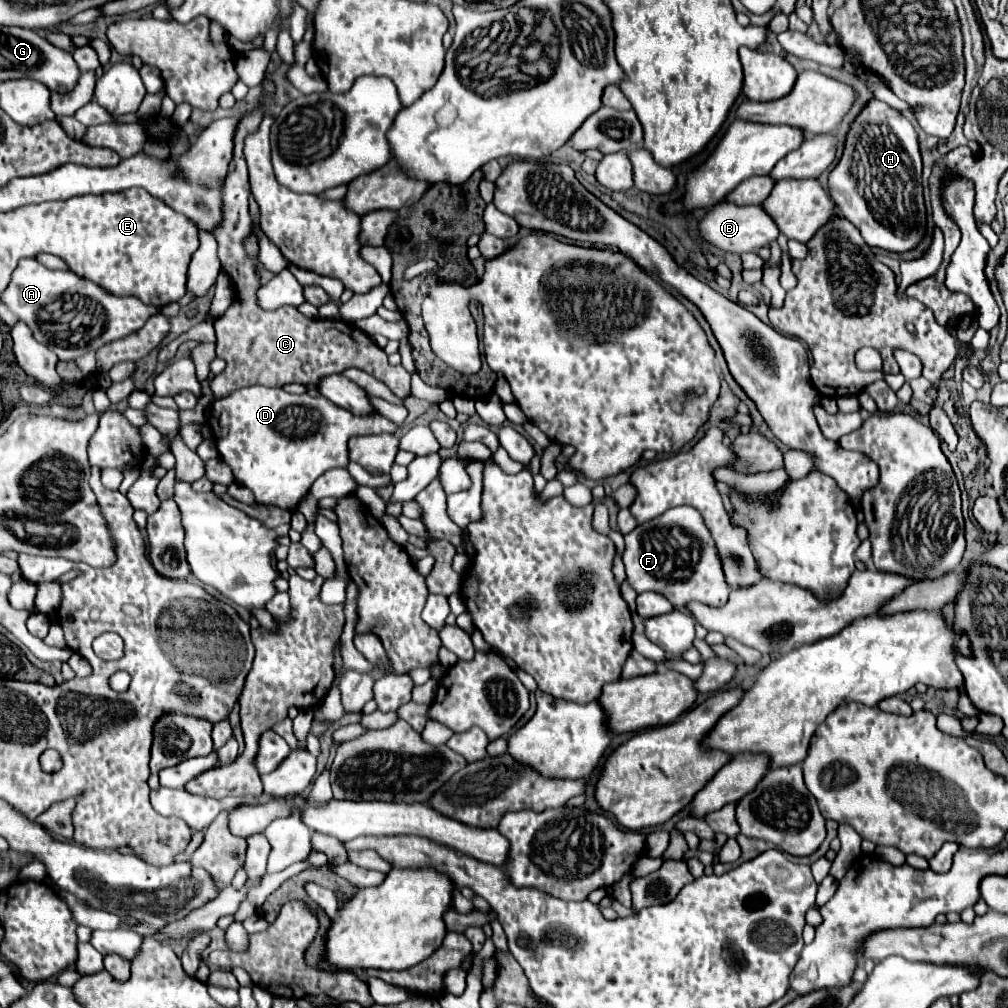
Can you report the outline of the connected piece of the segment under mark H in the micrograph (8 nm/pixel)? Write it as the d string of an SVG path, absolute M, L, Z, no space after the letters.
M870 99L858 117L850 123L844 141L844 153L838 165L832 169L828 177L828 191L834 203L842 209L842 215L850 219L866 239L870 247L882 247L892 253L904 253L912 249L924 235L926 225L926 207L922 197L922 161L916 131L910 121L898 113L896 109L888 107L878 99Z

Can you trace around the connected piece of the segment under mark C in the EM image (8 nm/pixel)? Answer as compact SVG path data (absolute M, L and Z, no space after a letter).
M254 111L250 115L246 115L244 119L240 119L238 123L238 131L234 135L234 163L236 163L236 171L226 175L224 181L224 195L222 195L222 221L218 223L218 227L214 229L216 241L218 241L218 257L222 261L222 265L226 267L232 283L234 283L234 291L236 291L236 299L234 303L226 309L224 315L220 315L214 321L214 329L216 329L216 355L220 359L226 361L226 369L216 375L212 379L212 391L216 397L224 397L240 387L250 387L250 385L264 385L264 387L282 387L284 383L304 383L304 385L314 385L320 377L332 375L332 373L342 373L350 367L356 367L360 371L366 371L368 375L376 377L378 381L382 381L394 395L398 395L400 399L410 397L410 373L402 367L402 365L390 365L386 353L362 331L356 329L356 325L346 323L346 321L334 321L334 319L306 319L302 313L298 313L296 307L280 307L278 311L262 311L256 305L256 291L260 287L258 283L258 275L256 275L256 261L248 259L244 249L242 249L242 239L246 235L250 235L250 215L248 215L248 201L250 201L250 181L248 181L248 167L246 167L246 159L244 159L244 139L250 133L258 131L258 125L262 121L262 111Z

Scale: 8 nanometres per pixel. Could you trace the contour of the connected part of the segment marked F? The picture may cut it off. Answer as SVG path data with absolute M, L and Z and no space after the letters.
M682 505L668 509L650 523L638 525L632 533L624 535L624 539L626 551L622 559L626 579L636 593L660 593L674 607L682 607L688 601L700 601L712 607L722 607L726 603L730 587L724 581L710 531L694 507Z

